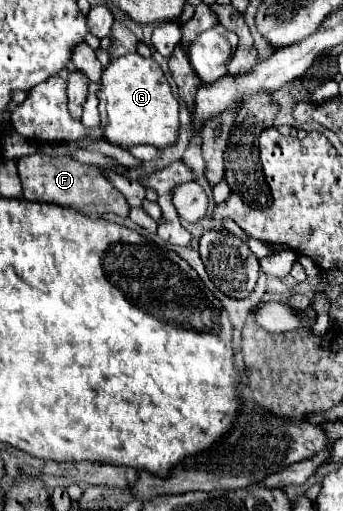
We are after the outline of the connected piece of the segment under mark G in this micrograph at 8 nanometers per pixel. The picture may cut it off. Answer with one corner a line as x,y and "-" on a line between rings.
140,54
120,56
102,70
100,82
100,128
108,142
122,148
138,144
166,148
174,144
178,136
178,100
174,98
162,68
152,58
142,58

